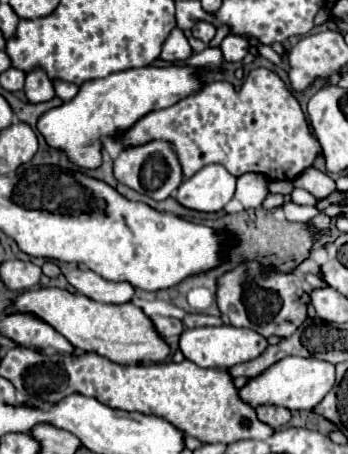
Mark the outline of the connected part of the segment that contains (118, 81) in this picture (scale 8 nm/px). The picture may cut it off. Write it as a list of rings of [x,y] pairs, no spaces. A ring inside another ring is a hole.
[[[167,66],[167,68],[131,68],[123,72],[109,74],[99,80],[87,80],[79,86],[75,98],[63,102],[57,108],[43,112],[37,120],[37,130],[45,138],[45,142],[63,152],[73,166],[95,170],[101,166],[101,138],[117,138],[127,132],[135,120],[143,118],[151,110],[169,108],[185,96],[197,92],[201,88],[199,78],[195,74],[197,68],[187,66]]]

